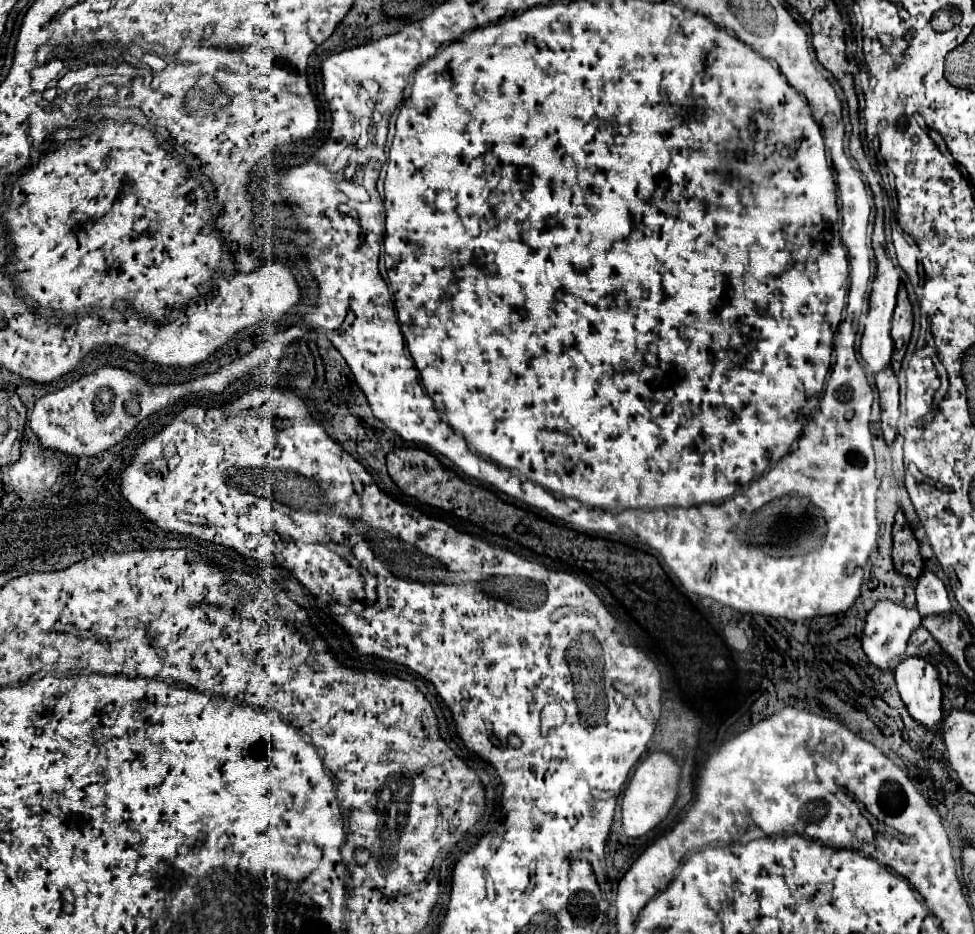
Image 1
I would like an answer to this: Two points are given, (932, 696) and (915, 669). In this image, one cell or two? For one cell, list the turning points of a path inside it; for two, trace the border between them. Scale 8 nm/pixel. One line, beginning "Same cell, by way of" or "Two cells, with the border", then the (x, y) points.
Same cell, by way of (918, 693)

